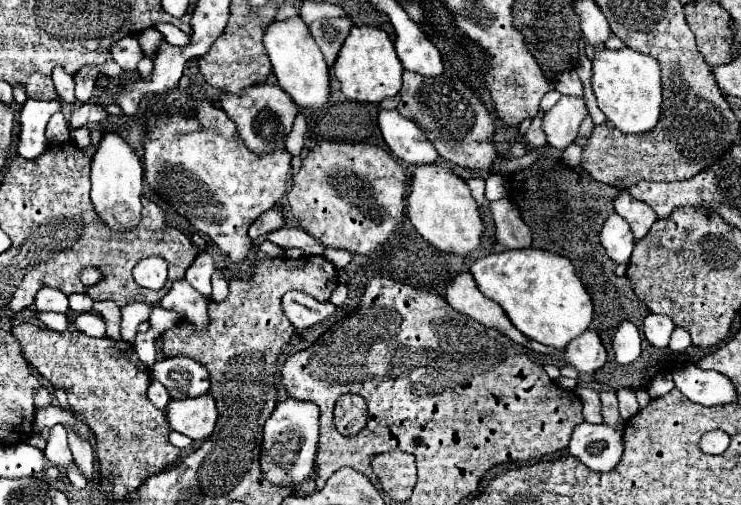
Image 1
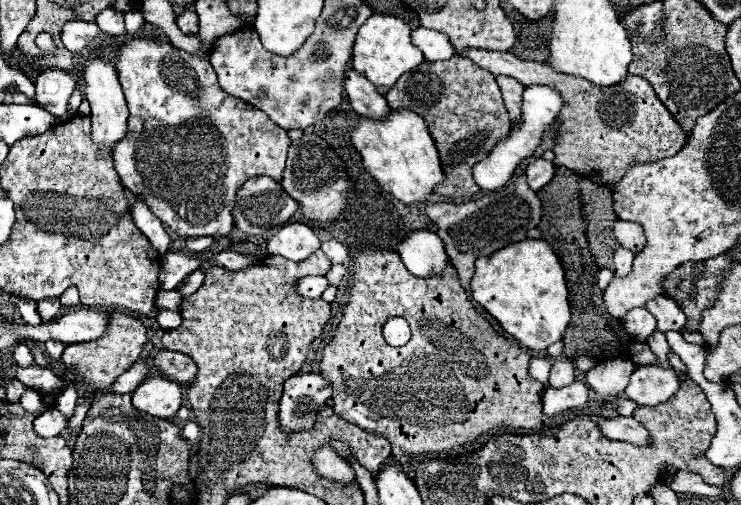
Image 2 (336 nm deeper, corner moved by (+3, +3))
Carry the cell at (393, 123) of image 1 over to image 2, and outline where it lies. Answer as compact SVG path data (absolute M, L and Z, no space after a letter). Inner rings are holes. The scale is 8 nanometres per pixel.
M348 68L344 72L344 90L350 106L360 116L372 120L384 120L386 114L390 112L390 106L386 104L384 96L376 92L376 86L368 82L362 74L358 74L354 68Z

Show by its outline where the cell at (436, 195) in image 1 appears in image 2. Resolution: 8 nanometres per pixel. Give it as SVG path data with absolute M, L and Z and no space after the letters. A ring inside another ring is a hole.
M408 108L390 110L388 118L378 122L372 118L360 118L352 130L352 144L362 156L364 168L386 192L404 204L424 202L432 194L432 188L444 180L440 158L428 126L416 112Z

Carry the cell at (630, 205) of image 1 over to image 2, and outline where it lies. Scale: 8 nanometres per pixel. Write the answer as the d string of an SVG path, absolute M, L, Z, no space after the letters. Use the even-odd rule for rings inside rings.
M618 220L616 226L614 226L614 234L618 238L618 242L628 248L630 252L638 254L644 244L646 244L646 238L644 238L644 230L638 226L638 224L632 224L632 222L622 222Z

